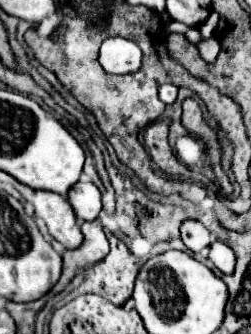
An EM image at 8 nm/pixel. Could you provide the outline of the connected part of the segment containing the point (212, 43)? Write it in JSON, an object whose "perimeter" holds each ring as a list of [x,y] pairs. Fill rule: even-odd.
{"perimeter":[[[203,38],[203,40],[199,42],[199,50],[201,50],[201,58],[211,64],[211,62],[215,62],[221,46],[219,46],[217,38]]]}

